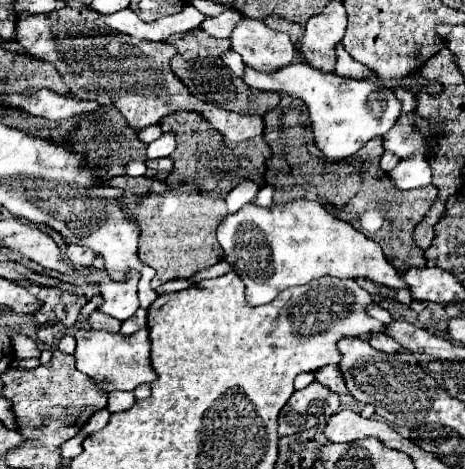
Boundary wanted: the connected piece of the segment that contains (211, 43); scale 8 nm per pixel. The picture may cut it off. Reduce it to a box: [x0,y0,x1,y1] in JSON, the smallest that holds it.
[164,28,230,60]

